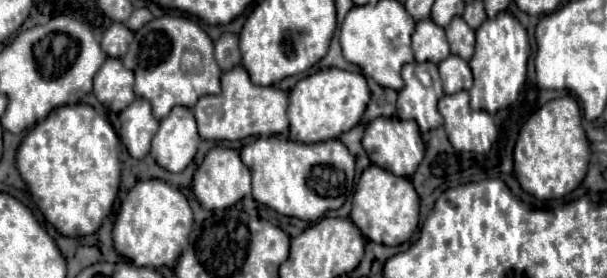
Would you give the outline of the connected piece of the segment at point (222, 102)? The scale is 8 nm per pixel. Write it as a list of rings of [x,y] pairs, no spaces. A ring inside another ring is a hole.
[[[235,67],[233,71],[223,73],[221,77],[221,95],[207,95],[197,101],[193,107],[199,135],[207,141],[237,141],[253,135],[271,137],[281,135],[289,129],[287,121],[287,93],[275,87],[251,85],[247,71]]]

